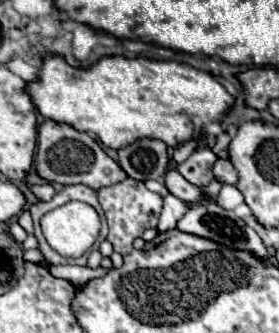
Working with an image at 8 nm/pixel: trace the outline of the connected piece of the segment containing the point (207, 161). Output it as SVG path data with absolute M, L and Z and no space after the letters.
M198 147L186 161L176 165L176 171L190 183L194 185L206 185L214 179L212 165L216 161L216 155L212 153L210 147Z

